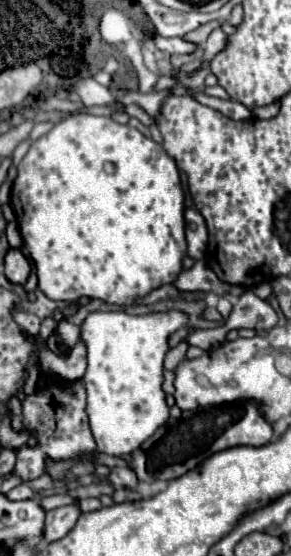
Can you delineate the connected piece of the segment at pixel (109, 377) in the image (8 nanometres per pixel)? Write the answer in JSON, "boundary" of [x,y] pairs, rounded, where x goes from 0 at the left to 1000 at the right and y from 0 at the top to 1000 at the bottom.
{"boundary":[[[320,559],[278,581],[278,613],[299,624],[299,664],[285,674],[299,696],[299,746],[333,804],[361,818],[423,822],[457,815],[581,754],[581,732],[560,703],[560,646],[581,631],[581,603],[643,585],[649,570],[622,559],[443,567],[430,559]]]}

